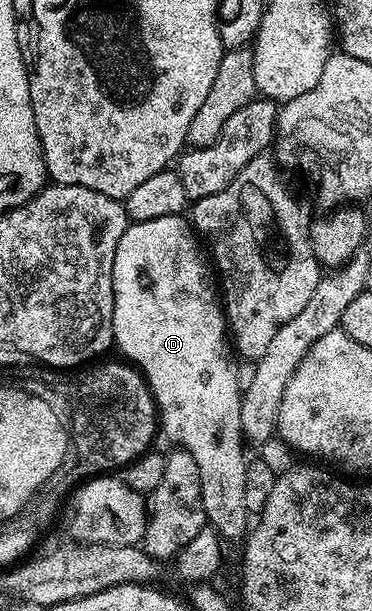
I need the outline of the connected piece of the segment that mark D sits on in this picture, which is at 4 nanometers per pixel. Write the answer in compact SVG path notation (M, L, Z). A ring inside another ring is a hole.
M183 214L161 216L157 220L131 222L128 225L126 232L121 236L121 244L117 244L117 252L113 256L113 332L115 333L113 342L117 350L119 346L120 352L124 354L120 355L147 379L147 386L155 397L157 418L161 423L162 433L164 430L167 434L175 434L176 440L179 441L176 443L193 456L201 480L201 500L207 513L208 523L224 539L239 537L239 539L242 539L249 530L249 522L247 526L249 511L245 508L245 468L248 459L243 458L243 421L245 421L242 404L243 395L241 393L241 383L239 384L239 370L235 367L236 355L229 345L227 315L224 303L221 301L220 291L217 289L217 278L205 254L205 259L203 259L203 254L199 251L198 241L200 242L200 239L197 237L194 225Z

